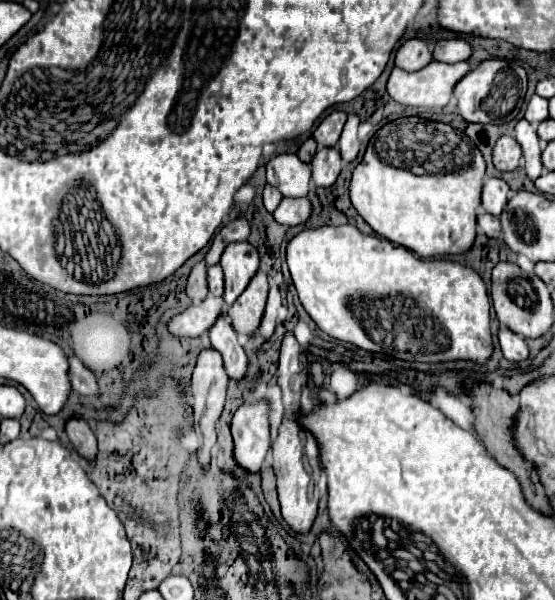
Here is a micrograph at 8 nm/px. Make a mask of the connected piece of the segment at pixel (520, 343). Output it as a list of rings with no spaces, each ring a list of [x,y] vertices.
[[[506,327],[498,329],[498,343],[508,361],[524,361],[528,357],[528,347],[526,347],[524,339]]]

